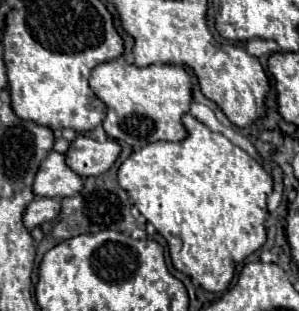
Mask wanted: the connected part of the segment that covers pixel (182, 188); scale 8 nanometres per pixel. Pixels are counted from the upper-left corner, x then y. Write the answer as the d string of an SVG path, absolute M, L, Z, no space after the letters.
M185 113L183 115L183 125L187 127L187 137L181 141L181 143L149 143L145 145L141 151L133 151L119 167L119 173L117 173L117 179L119 179L119 185L129 193L129 197L133 199L133 203L137 205L137 209L141 211L141 215L165 237L167 245L169 245L169 255L171 255L171 261L175 267L179 267L177 271L189 275L193 281L197 281L203 289L207 291L213 291L213 293L221 293L227 289L227 285L231 283L233 279L233 271L235 271L235 265L239 261L243 261L247 255L251 255L255 249L259 249L263 243L265 243L265 217L267 217L267 205L265 205L265 197L267 193L271 193L273 189L273 177L269 175L269 171L263 169L261 163L257 163L247 151L243 151L241 147L233 145L225 135L221 133L215 133L215 131L209 131L203 123L199 123L193 115Z

